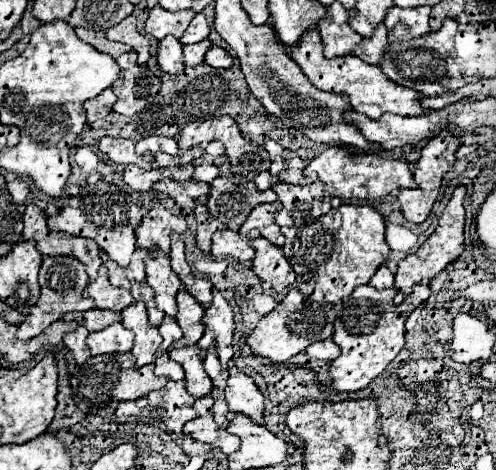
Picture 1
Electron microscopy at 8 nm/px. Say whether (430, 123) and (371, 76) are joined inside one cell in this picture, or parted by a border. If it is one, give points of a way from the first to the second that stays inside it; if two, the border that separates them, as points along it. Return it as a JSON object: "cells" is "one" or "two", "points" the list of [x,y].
{"cells":"two","points":[[351,110],[364,114],[370,119],[380,118],[384,113],[408,117],[417,117],[429,113]]}

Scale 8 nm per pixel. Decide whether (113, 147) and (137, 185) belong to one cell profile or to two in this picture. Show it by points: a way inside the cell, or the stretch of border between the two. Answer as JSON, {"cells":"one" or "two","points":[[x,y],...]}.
{"cells":"two","points":[[125,166],[135,165],[136,167],[140,167],[145,171],[151,171],[155,167]]}

